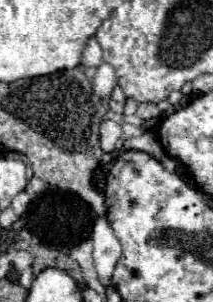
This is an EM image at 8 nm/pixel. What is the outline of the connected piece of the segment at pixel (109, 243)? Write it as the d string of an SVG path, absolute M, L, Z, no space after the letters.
M105 216L97 218L93 226L93 258L95 258L95 270L99 274L99 282L103 286L109 284L109 278L113 274L119 256L121 256L121 244L115 238L107 218Z

